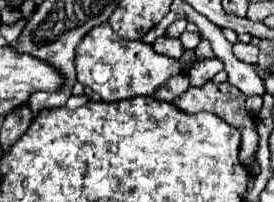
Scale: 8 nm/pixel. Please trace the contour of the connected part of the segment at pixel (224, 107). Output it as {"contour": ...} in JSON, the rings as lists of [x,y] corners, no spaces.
{"contour":[[[224,82],[224,84],[204,84],[202,88],[190,86],[180,98],[174,100],[174,106],[178,110],[186,112],[186,114],[194,114],[194,112],[210,112],[210,114],[216,114],[224,122],[228,122],[230,126],[234,126],[236,130],[240,130],[240,134],[242,134],[242,140],[240,140],[240,162],[242,162],[242,166],[246,166],[252,172],[254,166],[256,166],[254,156],[256,156],[256,150],[258,150],[258,130],[256,130],[256,120],[250,118],[244,102],[246,102],[246,96],[238,88],[234,88],[228,82]]]}

